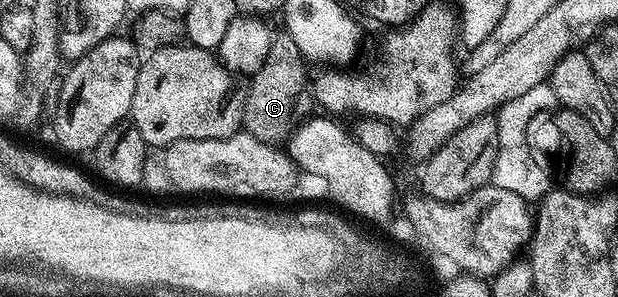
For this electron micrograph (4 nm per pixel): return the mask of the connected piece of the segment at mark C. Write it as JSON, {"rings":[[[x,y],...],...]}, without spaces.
{"rings":[[[271,34],[268,57],[264,57],[264,65],[260,65],[258,72],[249,80],[250,87],[248,83],[245,88],[246,100],[242,114],[245,134],[265,143],[277,144],[285,140],[311,114],[310,106],[313,108],[316,102],[311,80],[308,77],[306,80],[306,67],[307,60],[303,59],[300,49],[296,49],[296,41],[292,41],[290,35]]]}

